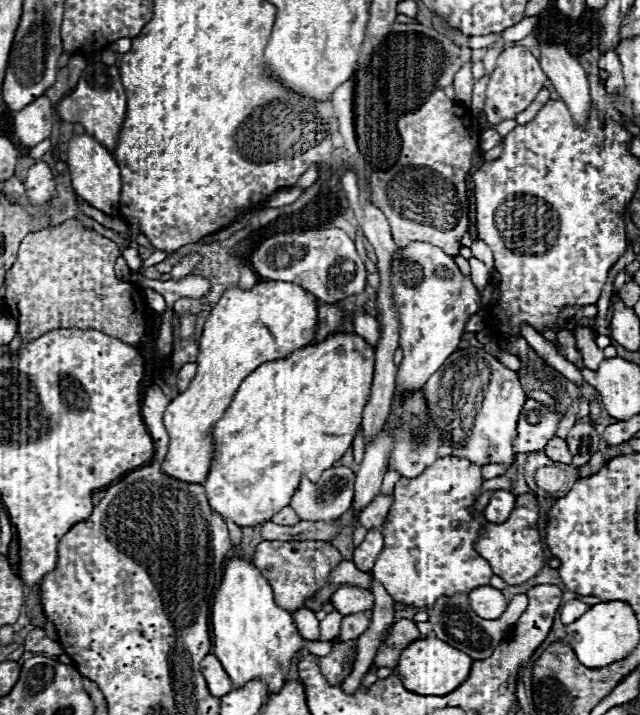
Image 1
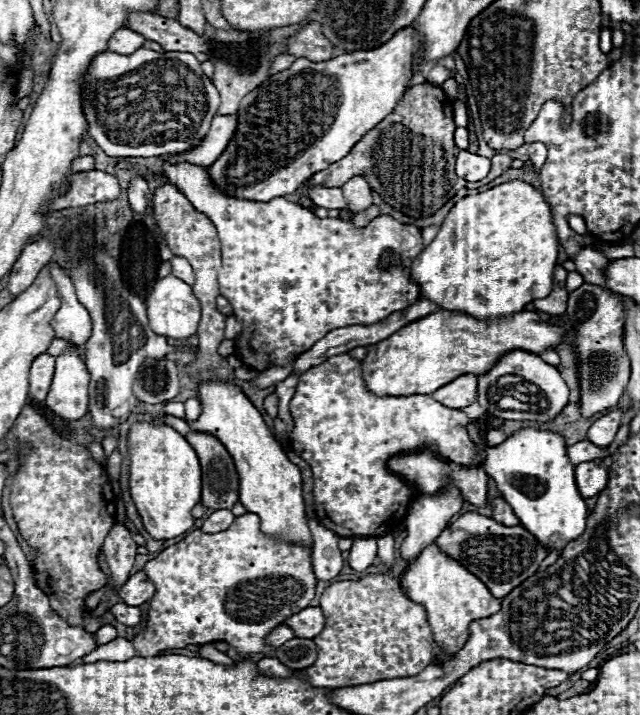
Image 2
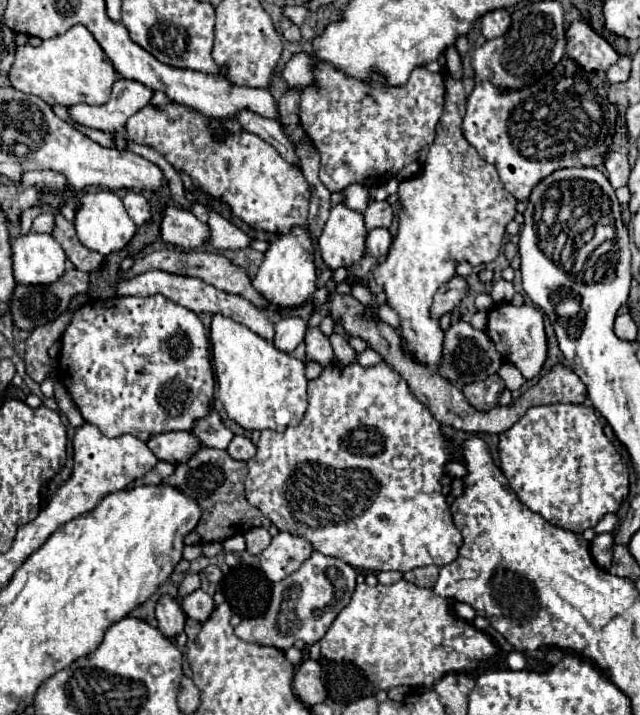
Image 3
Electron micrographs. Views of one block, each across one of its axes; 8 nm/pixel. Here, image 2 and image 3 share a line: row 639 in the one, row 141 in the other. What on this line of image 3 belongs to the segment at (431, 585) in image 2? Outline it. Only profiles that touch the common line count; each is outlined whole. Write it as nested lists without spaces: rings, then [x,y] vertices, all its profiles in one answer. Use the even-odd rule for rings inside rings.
[[[446,72],[444,84],[444,116],[436,126],[436,140],[428,150],[422,172],[402,180],[398,186],[398,234],[386,260],[374,270],[374,278],[382,280],[388,304],[400,316],[404,350],[434,368],[442,356],[444,332],[438,320],[428,316],[432,296],[454,276],[458,262],[492,262],[500,252],[504,228],[516,214],[516,198],[504,188],[496,168],[480,158],[462,134],[462,118],[466,114],[464,82]]]

